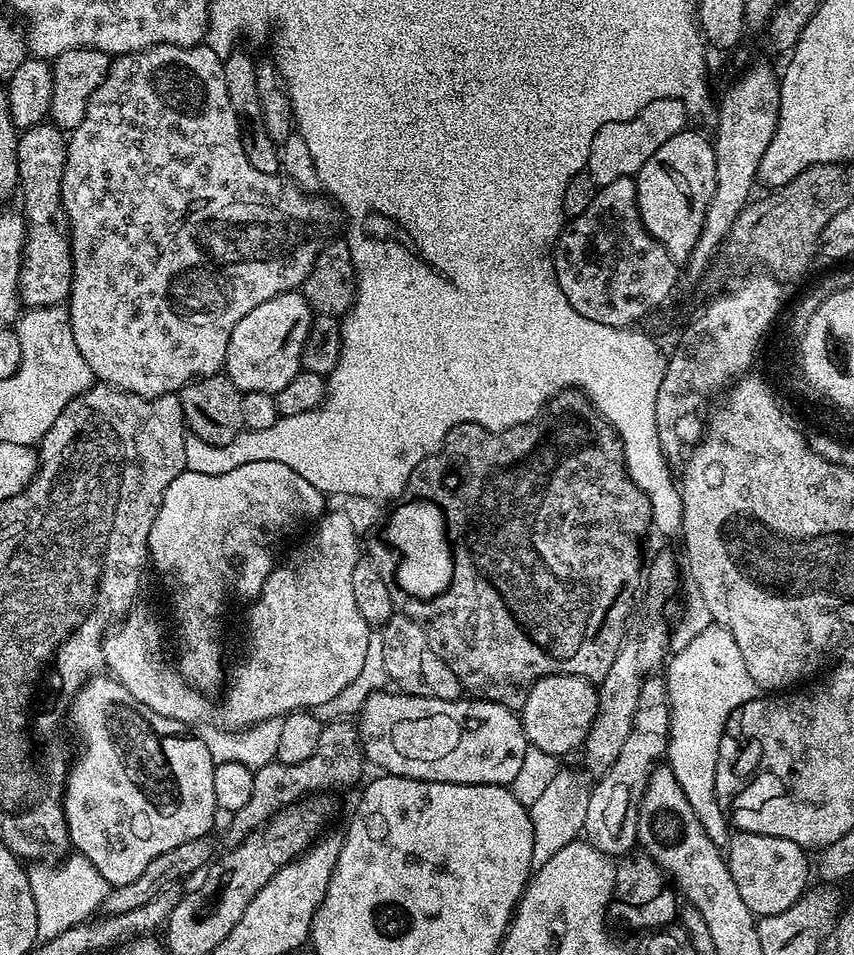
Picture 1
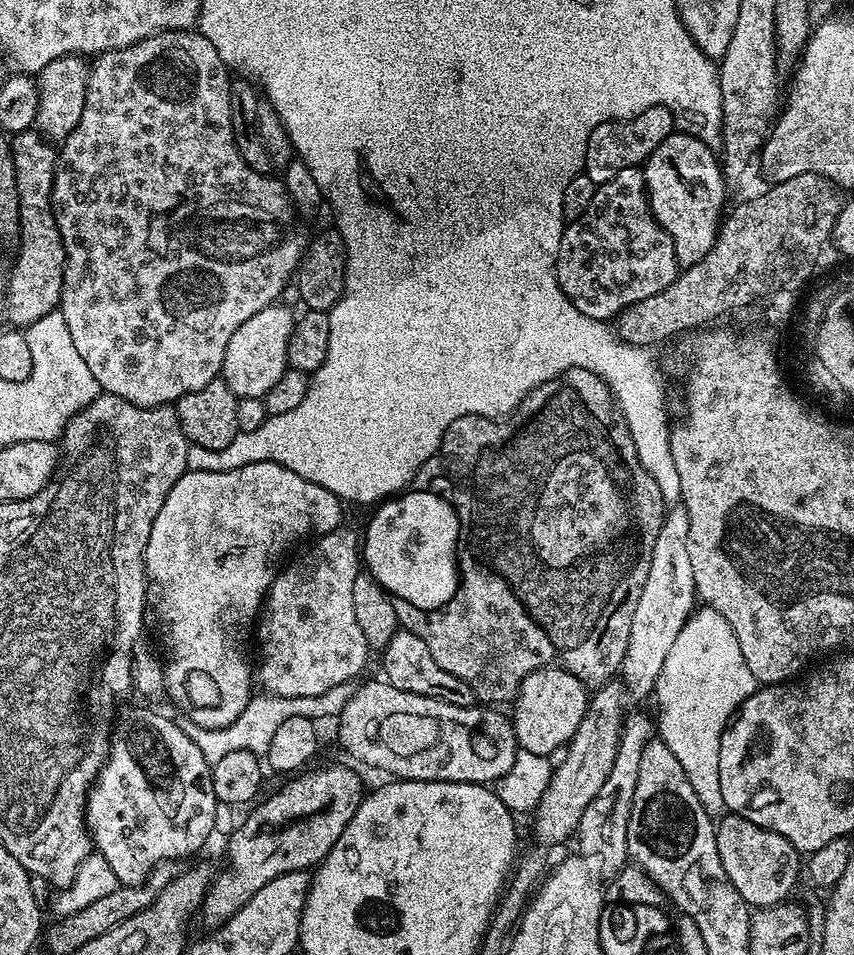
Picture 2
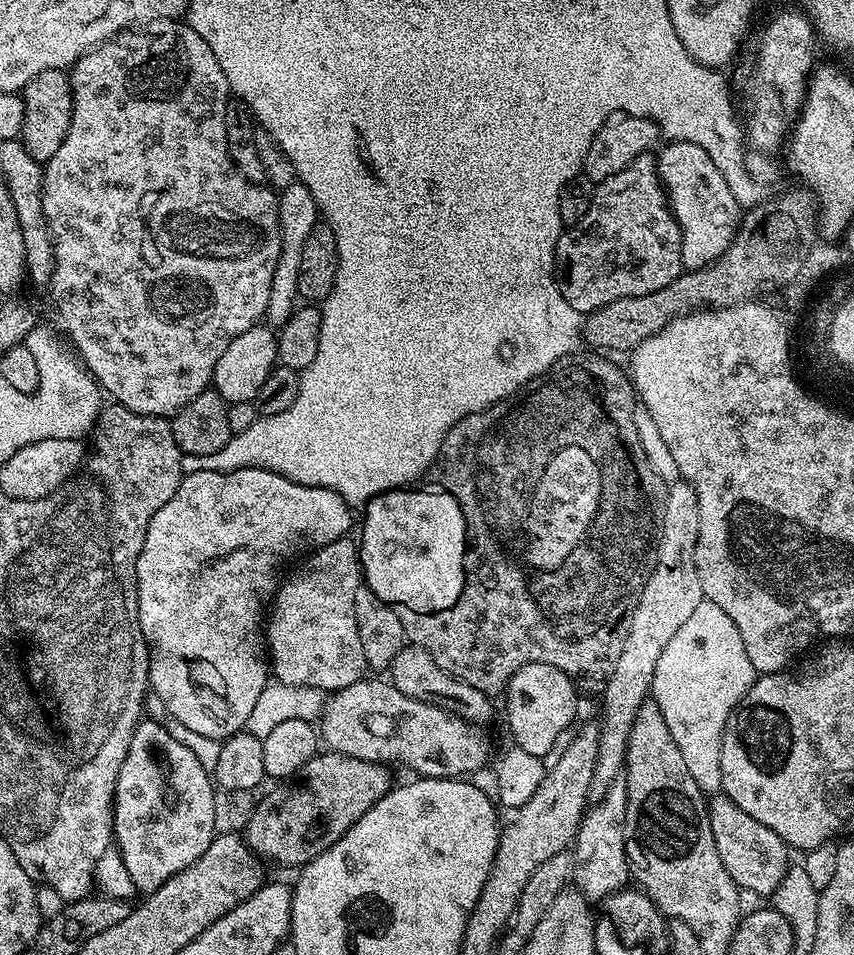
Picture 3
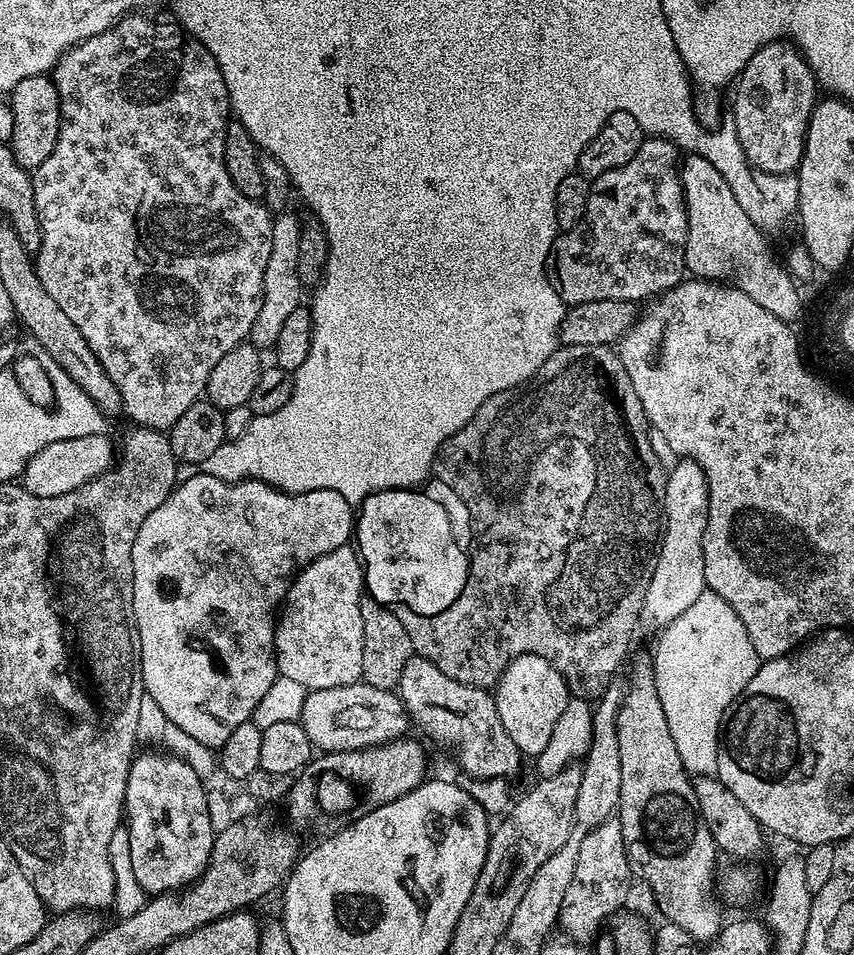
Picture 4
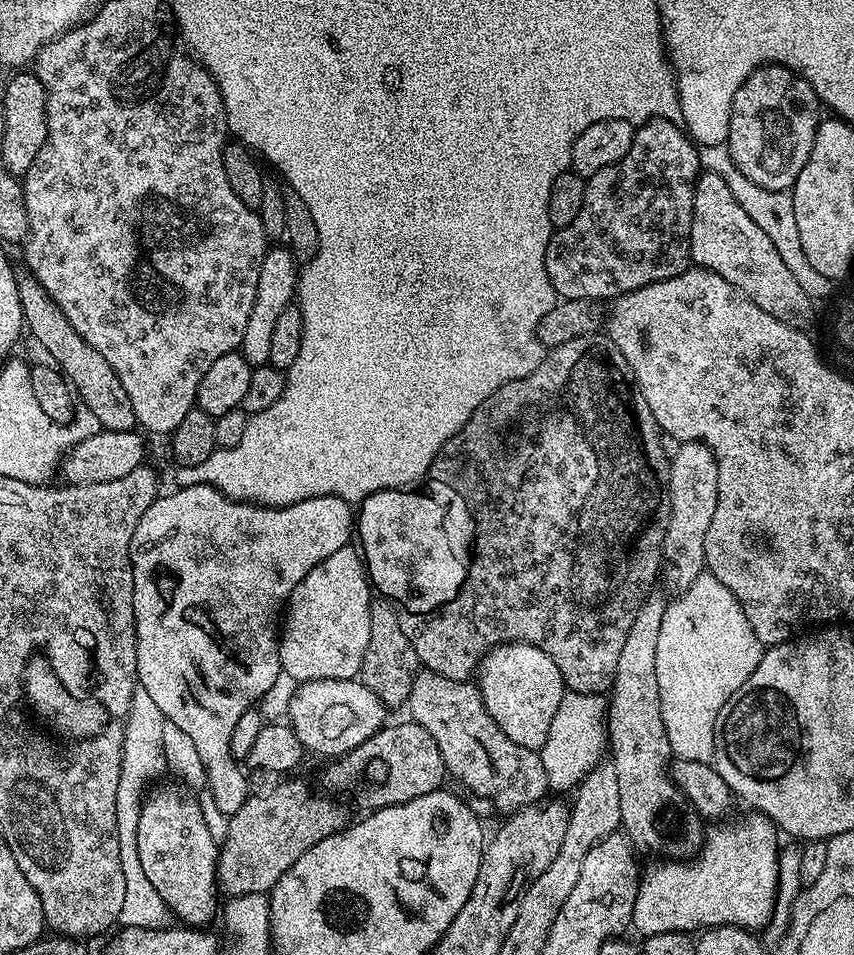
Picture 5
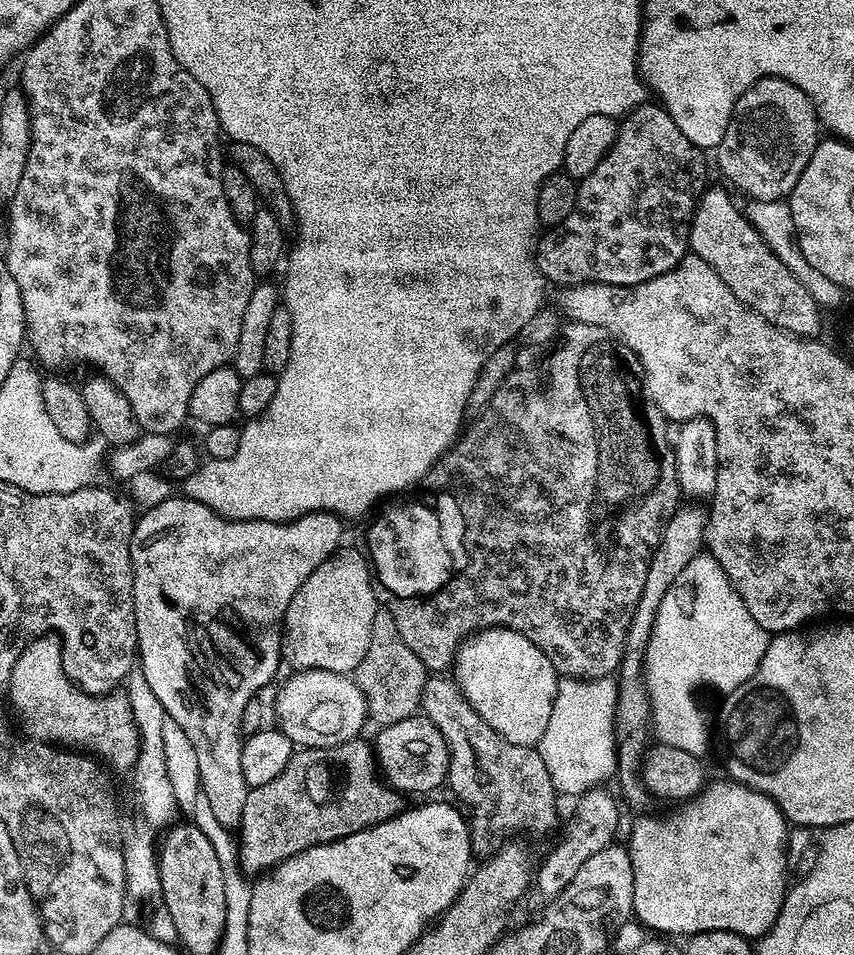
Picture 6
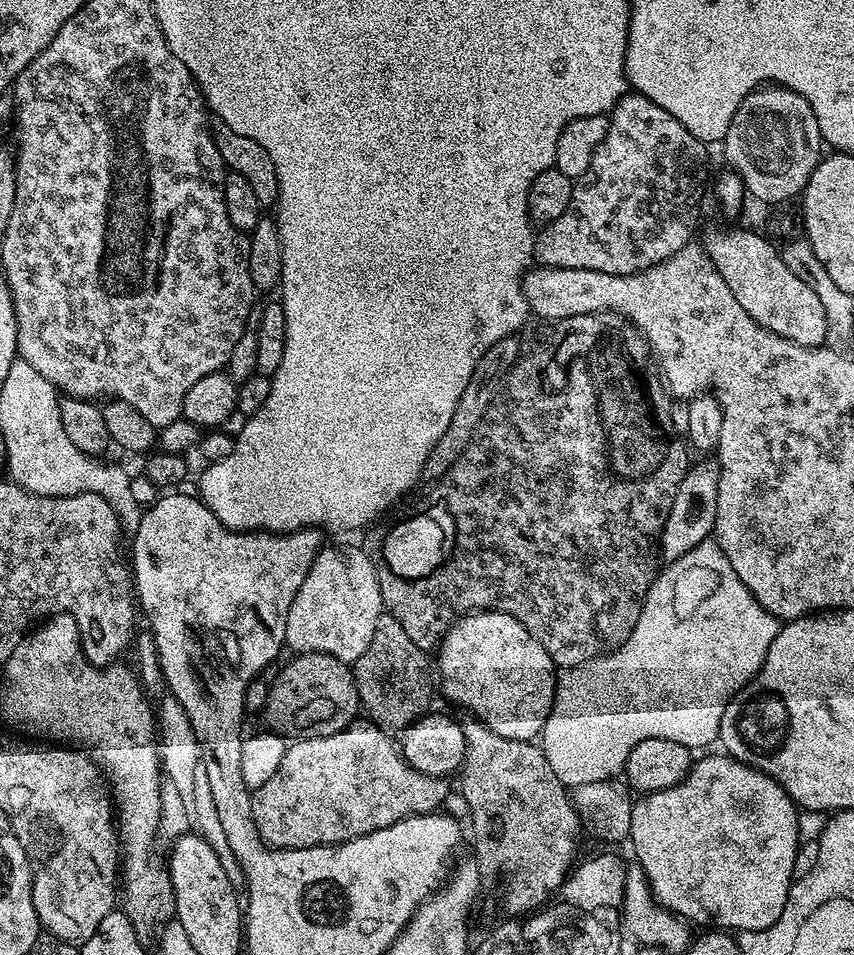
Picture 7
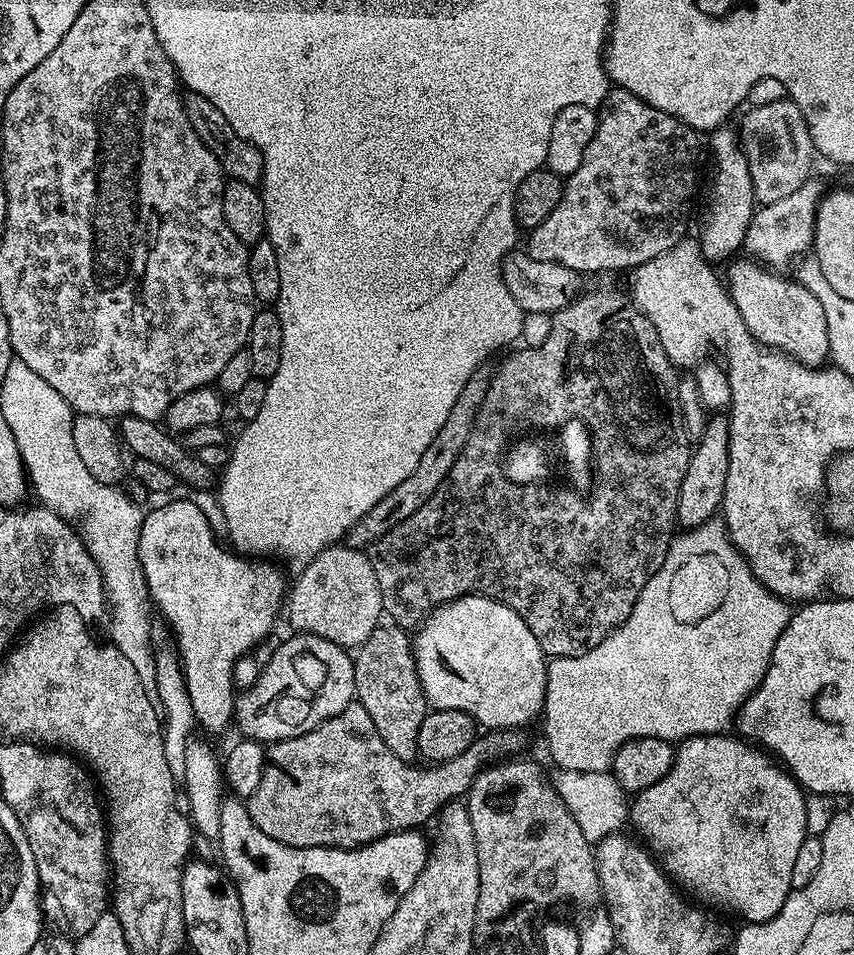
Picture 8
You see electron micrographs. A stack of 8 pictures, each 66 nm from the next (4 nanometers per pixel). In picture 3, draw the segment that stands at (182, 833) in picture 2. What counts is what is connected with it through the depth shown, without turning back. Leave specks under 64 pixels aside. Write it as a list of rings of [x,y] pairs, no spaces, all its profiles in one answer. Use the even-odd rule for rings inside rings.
[[[156,718],[141,719],[130,738],[126,758],[122,762],[122,770],[118,770],[116,793],[112,799],[112,835],[114,844],[119,851],[122,862],[126,864],[126,871],[130,873],[130,878],[134,882],[137,893],[147,894],[158,890],[158,886],[162,886],[174,874],[186,870],[186,866],[190,866],[190,862],[194,862],[198,858],[202,858],[202,854],[206,854],[213,836],[217,835],[214,824],[214,798],[217,793],[209,769],[204,768],[202,762],[198,762],[198,758],[194,758],[194,754],[190,754],[190,750],[186,746],[182,746],[182,742],[178,738],[174,738],[163,723],[159,724]]]

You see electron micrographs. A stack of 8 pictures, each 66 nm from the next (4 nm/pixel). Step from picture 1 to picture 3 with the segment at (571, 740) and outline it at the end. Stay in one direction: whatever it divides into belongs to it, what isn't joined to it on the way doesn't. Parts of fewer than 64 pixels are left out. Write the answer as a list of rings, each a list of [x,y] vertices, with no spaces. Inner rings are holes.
[[[527,664],[519,668],[510,678],[507,696],[504,712],[508,715],[508,728],[514,738],[512,740],[529,754],[542,758],[551,748],[561,743],[560,735],[577,723],[578,689],[574,681],[553,664]]]

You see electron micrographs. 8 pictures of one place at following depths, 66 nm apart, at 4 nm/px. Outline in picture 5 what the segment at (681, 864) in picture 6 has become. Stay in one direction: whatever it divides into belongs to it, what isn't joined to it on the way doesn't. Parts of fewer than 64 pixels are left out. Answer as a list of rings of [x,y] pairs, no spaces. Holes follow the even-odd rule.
[[[752,810],[747,814],[749,816],[744,816],[735,823],[732,820],[709,827],[704,844],[695,856],[687,860],[665,859],[663,862],[656,862],[649,872],[647,869],[641,875],[640,889],[634,898],[631,927],[644,932],[645,937],[667,932],[696,934],[701,930],[722,926],[749,930],[766,927],[776,912],[776,891],[780,888],[781,837],[776,825],[761,812]]]

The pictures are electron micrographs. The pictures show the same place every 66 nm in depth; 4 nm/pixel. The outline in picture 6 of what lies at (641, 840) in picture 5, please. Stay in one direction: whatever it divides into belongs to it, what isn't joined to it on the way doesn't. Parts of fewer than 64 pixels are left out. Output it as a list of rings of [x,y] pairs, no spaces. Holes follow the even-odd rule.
[[[681,506],[672,515],[670,522],[664,528],[660,545],[656,547],[654,558],[650,562],[650,570],[646,574],[646,586],[642,586],[642,598],[638,598],[638,610],[634,610],[634,618],[630,622],[630,630],[624,643],[624,659],[621,660],[618,669],[618,691],[616,694],[616,762],[618,780],[620,776],[621,793],[619,792],[619,795],[627,807],[629,804],[632,808],[644,808],[647,806],[648,800],[650,801],[650,793],[645,788],[640,775],[644,753],[650,747],[650,729],[652,727],[652,703],[648,697],[648,687],[644,684],[644,648],[654,630],[654,618],[658,614],[658,606],[662,602],[662,598],[666,598],[666,590],[670,590],[674,578],[678,578],[678,574],[682,574],[682,570],[686,570],[686,565],[696,556],[701,555],[702,549],[705,547],[704,527],[706,525],[708,525],[708,517],[703,507],[700,509]]]

